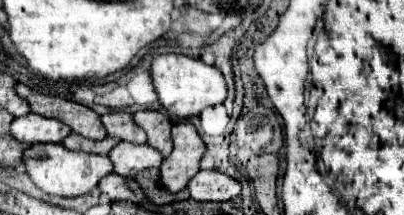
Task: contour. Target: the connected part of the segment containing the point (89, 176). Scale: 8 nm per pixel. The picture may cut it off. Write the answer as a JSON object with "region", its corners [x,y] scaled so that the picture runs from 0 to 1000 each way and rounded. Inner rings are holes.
{"region":[[[79,670],[59,698],[59,772],[74,837],[114,902],[188,921],[223,893],[252,819],[277,800],[277,763],[267,726],[252,716],[213,716],[163,698],[153,670]]]}

